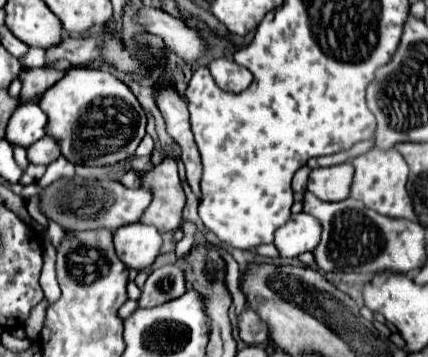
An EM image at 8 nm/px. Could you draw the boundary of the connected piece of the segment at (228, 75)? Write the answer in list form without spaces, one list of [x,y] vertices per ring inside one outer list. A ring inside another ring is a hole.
[[[215,58],[209,62],[207,68],[215,78],[217,86],[227,92],[243,92],[253,80],[251,72],[245,66],[239,66],[229,58]]]

